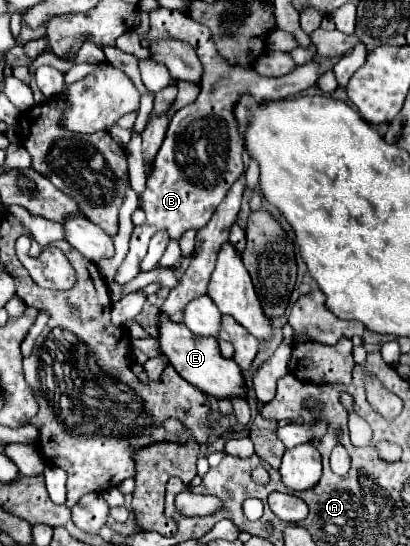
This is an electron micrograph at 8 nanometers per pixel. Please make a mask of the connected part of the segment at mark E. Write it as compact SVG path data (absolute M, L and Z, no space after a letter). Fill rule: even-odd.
M162 316L160 318L160 348L168 356L174 370L186 382L196 386L200 392L214 398L228 398L228 400L246 398L246 384L242 378L242 370L234 360L220 356L218 340L194 336L184 324L176 324L172 320L166 320L166 316Z

